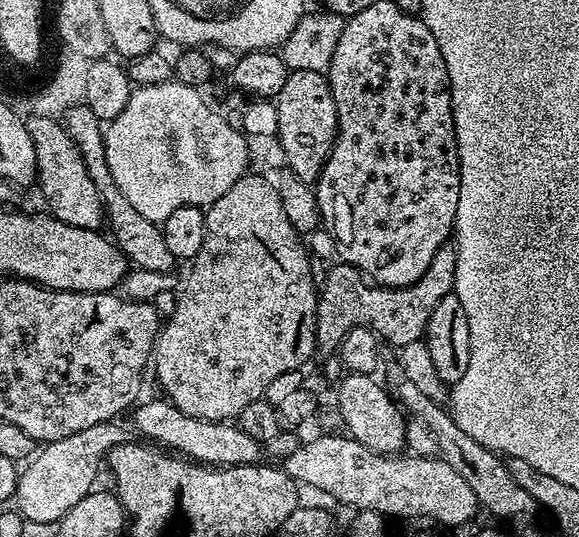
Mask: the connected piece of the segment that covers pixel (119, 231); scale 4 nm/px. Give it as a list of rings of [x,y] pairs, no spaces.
[[[81,103],[68,110],[66,128],[86,163],[86,171],[90,171],[90,179],[94,187],[98,187],[98,195],[104,201],[106,229],[111,240],[115,241],[117,247],[123,251],[124,256],[135,268],[171,274],[177,268],[178,262],[174,255],[170,255],[170,247],[166,247],[163,228],[155,221],[142,219],[142,215],[138,215],[138,211],[134,211],[133,205],[126,200],[126,195],[118,191],[118,183],[114,183],[114,175],[110,175],[110,167],[106,163],[102,122],[96,118],[94,111],[88,109],[87,104]]]

